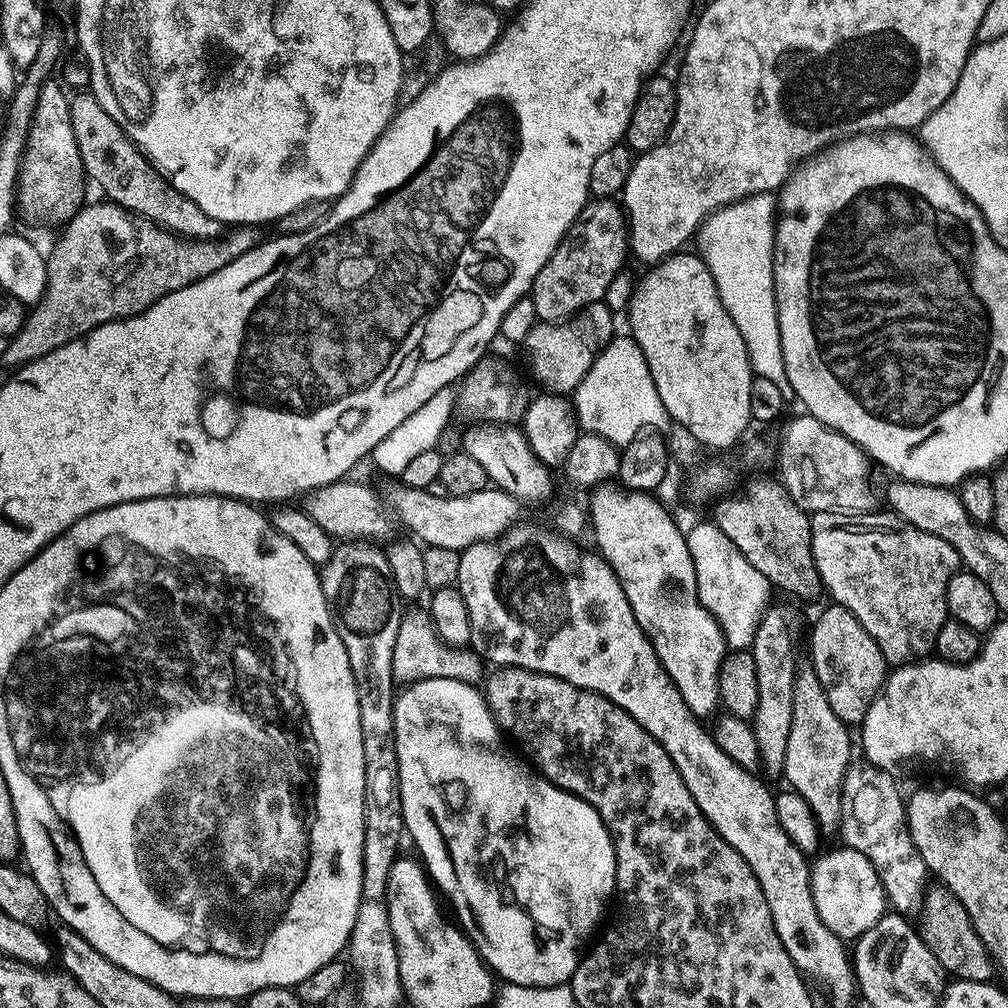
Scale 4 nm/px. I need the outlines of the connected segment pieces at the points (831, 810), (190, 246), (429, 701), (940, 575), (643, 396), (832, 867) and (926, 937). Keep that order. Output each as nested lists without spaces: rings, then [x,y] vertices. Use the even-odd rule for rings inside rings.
[[[801,659],[794,674],[794,714],[790,722],[790,738],[786,742],[782,776],[783,779],[796,780],[790,784],[791,791],[806,798],[824,834],[835,833],[840,823],[840,787],[844,772],[854,756],[854,740],[848,737],[848,732],[849,725],[843,724],[838,714],[830,710],[826,690],[822,690],[822,682],[818,682],[811,659]]]
[[[103,202],[104,204],[85,203],[80,211],[63,225],[60,241],[46,256],[48,266],[48,284],[39,306],[27,315],[23,327],[8,340],[2,360],[15,370],[32,360],[50,354],[50,350],[58,350],[58,346],[66,346],[66,342],[78,340],[94,331],[98,326],[109,324],[115,320],[125,320],[146,311],[154,302],[166,298],[174,290],[182,290],[218,270],[222,266],[230,266],[234,258],[242,258],[257,244],[261,243],[261,229],[256,226],[232,226],[223,234],[211,238],[193,238],[178,232],[172,232],[161,224],[123,208],[121,204]]]
[[[430,678],[407,685],[396,697],[394,738],[398,750],[398,778],[407,835],[410,840],[412,836],[413,842],[416,843],[421,856],[419,859],[431,883],[439,891],[441,888],[452,899],[452,908],[457,916],[455,919],[464,935],[479,952],[481,960],[501,981],[509,984],[521,984],[527,988],[553,988],[559,984],[568,984],[574,970],[580,964],[582,949],[589,943],[588,935],[592,931],[597,931],[596,923],[604,912],[604,903],[610,898],[613,899],[616,890],[616,855],[612,836],[606,830],[594,806],[566,790],[557,788],[527,763],[512,764],[511,758],[504,756],[504,748],[500,745],[502,733],[496,726],[496,720],[481,689],[462,681],[455,681],[454,678]]]
[[[880,511],[811,513],[812,553],[814,554],[814,562],[818,566],[820,583],[826,589],[827,595],[829,592],[832,595],[831,599],[835,603],[844,605],[850,610],[850,614],[854,614],[854,618],[858,618],[858,622],[862,622],[866,634],[870,634],[870,638],[874,638],[874,642],[878,642],[878,646],[882,650],[884,657],[888,659],[889,665],[903,666],[927,657],[935,649],[938,630],[942,630],[942,626],[950,619],[947,606],[947,584],[961,567],[960,556],[954,550],[954,546],[950,546],[950,542],[946,542],[934,534],[926,534],[926,530],[918,530],[918,526],[906,522],[901,516],[895,515],[891,511]]]
[[[615,335],[595,358],[593,366],[572,396],[577,421],[585,431],[596,432],[617,447],[628,444],[640,429],[667,431],[672,419],[658,397],[649,364],[631,335]]]
[[[839,847],[826,853],[817,864],[811,865],[812,897],[824,925],[841,940],[852,942],[885,915],[886,897],[870,858],[858,854],[858,850],[853,848]]]
[[[935,886],[923,893],[918,905],[920,912],[920,924],[918,931],[922,942],[938,958],[938,962],[944,967],[949,977],[957,980],[969,980],[970,982],[991,981],[994,976],[992,957],[988,955],[982,938],[974,930],[970,922],[970,914],[966,914],[966,906],[954,898],[950,889],[943,886]]]

